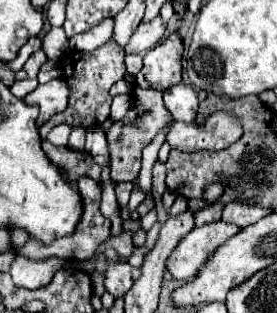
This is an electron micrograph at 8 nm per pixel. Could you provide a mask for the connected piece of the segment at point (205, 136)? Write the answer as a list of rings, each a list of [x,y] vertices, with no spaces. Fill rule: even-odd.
[[[213,112],[209,124],[197,128],[195,124],[175,122],[167,132],[167,144],[181,152],[195,150],[223,150],[239,140],[243,134],[241,122],[231,112]]]

